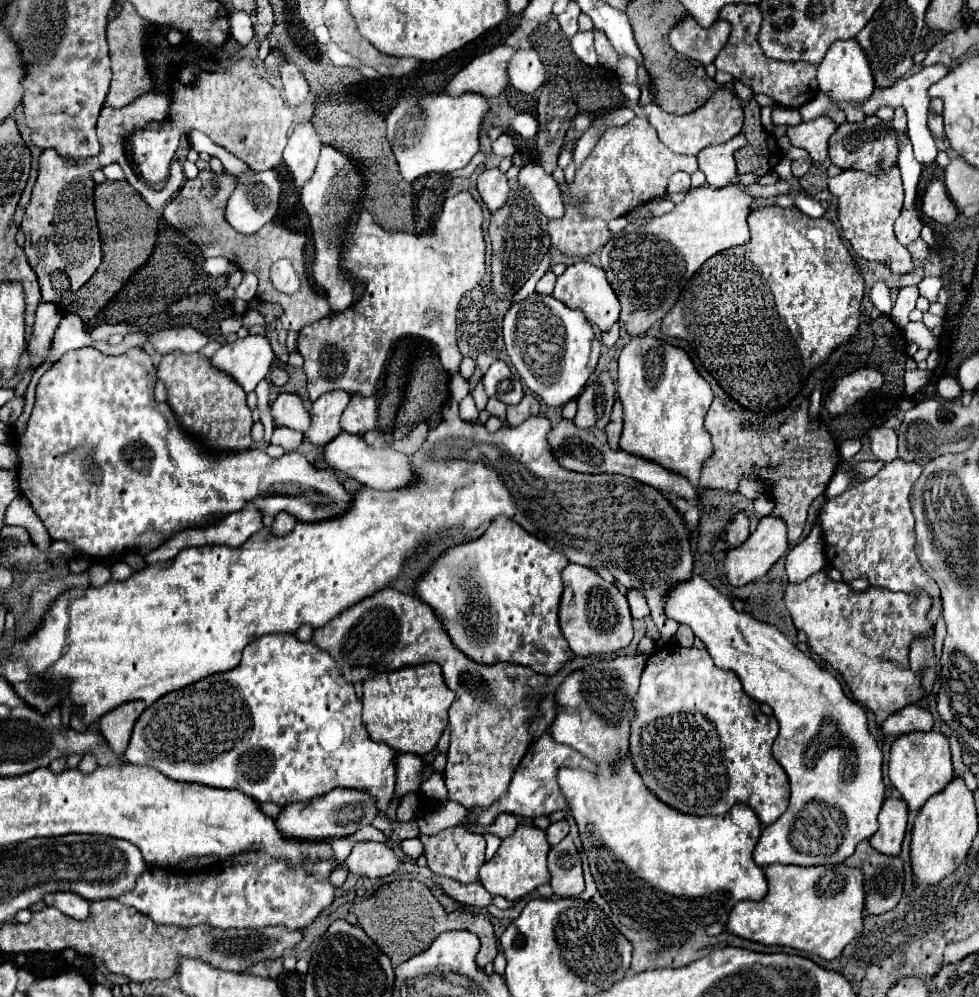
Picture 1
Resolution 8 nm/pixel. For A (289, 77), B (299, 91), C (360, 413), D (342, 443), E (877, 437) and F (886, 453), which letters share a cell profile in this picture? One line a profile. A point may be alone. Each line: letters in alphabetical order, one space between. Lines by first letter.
A B
C
D
E F

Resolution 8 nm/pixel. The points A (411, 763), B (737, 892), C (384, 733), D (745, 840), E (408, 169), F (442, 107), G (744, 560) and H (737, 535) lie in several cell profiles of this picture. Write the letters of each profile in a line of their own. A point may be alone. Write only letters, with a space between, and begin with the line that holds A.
A
B D
C
E F
G
H

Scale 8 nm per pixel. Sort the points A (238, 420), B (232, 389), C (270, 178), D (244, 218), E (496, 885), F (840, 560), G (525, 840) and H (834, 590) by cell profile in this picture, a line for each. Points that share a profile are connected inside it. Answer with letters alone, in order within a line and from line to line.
A B
C D
E G
F
H

